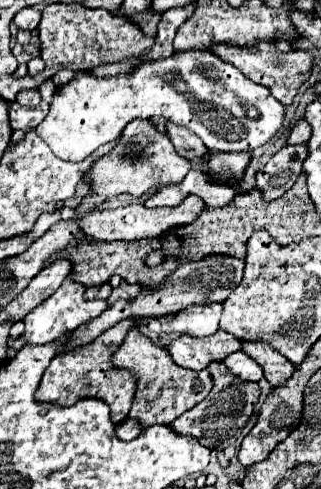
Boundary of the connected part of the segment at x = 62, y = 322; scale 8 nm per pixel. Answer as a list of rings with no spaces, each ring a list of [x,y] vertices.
[[[66,277],[62,285],[52,294],[44,303],[40,303],[36,309],[30,311],[30,315],[24,319],[26,323],[26,331],[22,337],[26,337],[26,343],[30,345],[40,345],[40,343],[50,343],[56,337],[74,331],[76,327],[88,323],[88,319],[96,319],[104,309],[108,309],[108,303],[104,303],[104,299],[96,299],[96,301],[86,301],[84,299],[86,287],[81,283],[77,283]]]

